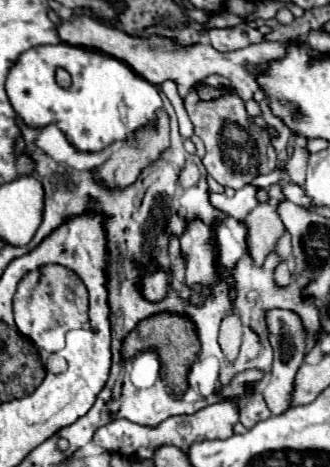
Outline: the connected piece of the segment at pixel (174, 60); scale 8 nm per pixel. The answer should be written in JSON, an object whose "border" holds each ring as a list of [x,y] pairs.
{"border":[[[69,16],[63,18],[57,24],[57,34],[63,42],[71,44],[71,46],[83,46],[83,48],[93,48],[93,50],[101,50],[117,60],[125,60],[127,66],[131,66],[139,76],[143,76],[145,80],[149,80],[151,84],[159,86],[165,80],[173,80],[177,84],[179,96],[185,99],[187,94],[193,90],[193,86],[203,80],[205,76],[211,74],[219,74],[229,78],[231,82],[231,90],[243,100],[251,100],[257,90],[257,82],[253,82],[253,70],[257,70],[257,66],[261,66],[261,62],[265,62],[265,58],[277,58],[277,54],[281,54],[281,44],[279,42],[259,42],[259,44],[251,44],[247,48],[235,50],[235,52],[217,52],[213,50],[213,46],[209,46],[209,42],[199,42],[197,46],[189,46],[189,50],[177,50],[177,46],[165,46],[165,42],[141,42],[141,38],[129,38],[127,34],[121,34],[121,30],[113,30],[109,26],[103,26],[87,16]]]}

